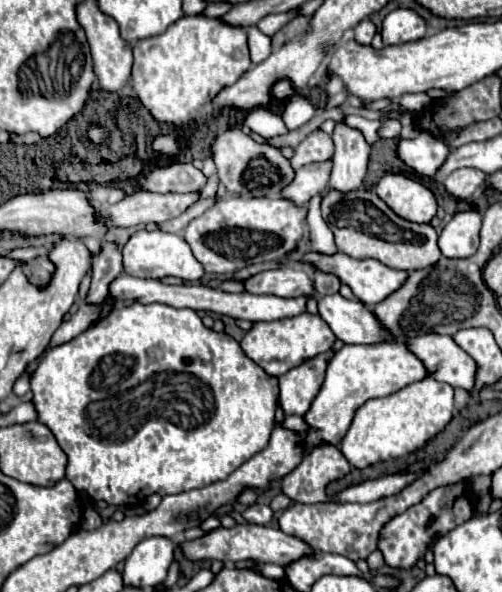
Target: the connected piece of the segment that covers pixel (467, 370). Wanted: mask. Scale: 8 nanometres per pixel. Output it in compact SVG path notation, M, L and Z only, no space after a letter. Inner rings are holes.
M427 333L403 341L407 349L423 361L427 373L451 387L473 387L475 361L449 337L439 333Z

